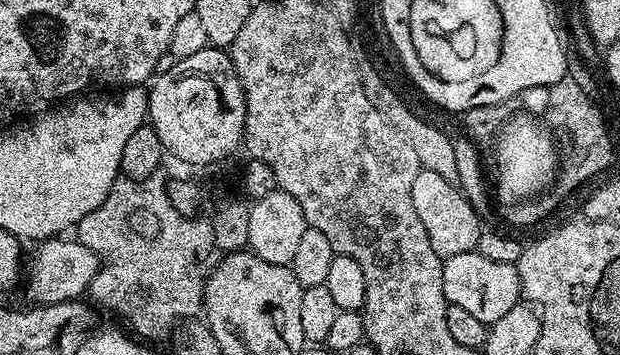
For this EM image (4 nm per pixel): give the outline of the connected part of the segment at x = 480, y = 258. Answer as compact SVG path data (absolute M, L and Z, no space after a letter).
M475 251L445 258L442 270L447 302L464 307L464 311L469 311L475 319L480 319L487 326L501 319L507 311L512 311L512 307L519 304L522 297L517 264L495 263L493 259L484 259L484 255Z

